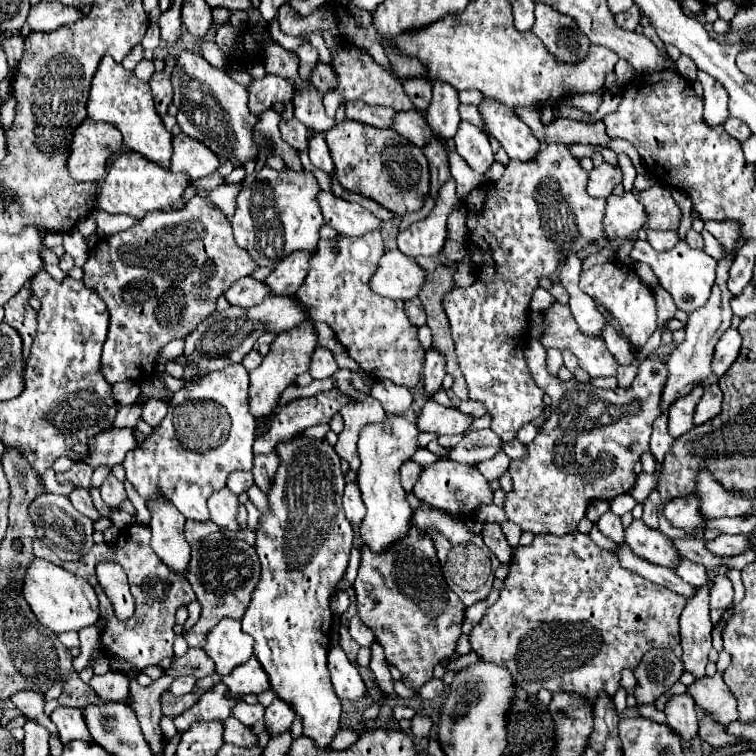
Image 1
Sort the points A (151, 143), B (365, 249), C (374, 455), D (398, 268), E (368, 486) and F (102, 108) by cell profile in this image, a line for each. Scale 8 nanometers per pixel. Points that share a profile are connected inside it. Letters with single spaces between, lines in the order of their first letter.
A F
B
C E
D

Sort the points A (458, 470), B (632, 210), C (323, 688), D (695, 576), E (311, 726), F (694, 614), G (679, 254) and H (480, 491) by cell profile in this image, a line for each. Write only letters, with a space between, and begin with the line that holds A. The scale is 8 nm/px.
A H
B
C E
D
F
G

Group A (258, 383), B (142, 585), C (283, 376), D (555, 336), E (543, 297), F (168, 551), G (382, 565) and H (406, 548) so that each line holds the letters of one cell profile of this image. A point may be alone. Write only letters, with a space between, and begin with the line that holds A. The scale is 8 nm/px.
A C
B
D
E
F
G H

